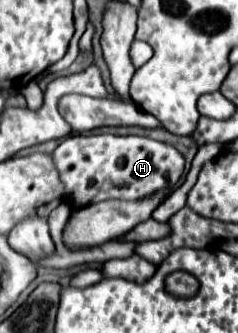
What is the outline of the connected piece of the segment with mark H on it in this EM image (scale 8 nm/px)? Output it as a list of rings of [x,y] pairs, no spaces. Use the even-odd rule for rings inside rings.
[[[74,134],[60,142],[60,146],[52,152],[52,160],[54,160],[54,166],[64,184],[64,200],[70,204],[76,200],[76,208],[82,208],[82,206],[88,206],[94,202],[102,202],[102,200],[128,200],[128,202],[142,200],[156,192],[162,192],[166,188],[174,190],[178,186],[180,178],[184,176],[182,154],[166,142],[158,142],[158,140],[144,138],[144,136],[114,136],[114,134],[78,136],[78,134]]]

